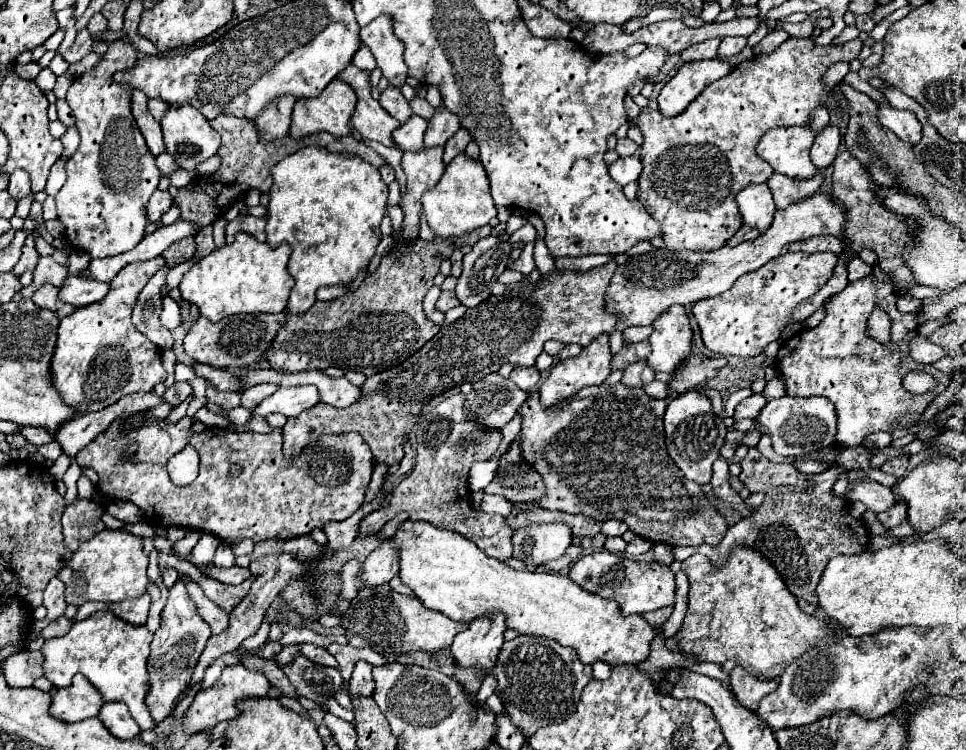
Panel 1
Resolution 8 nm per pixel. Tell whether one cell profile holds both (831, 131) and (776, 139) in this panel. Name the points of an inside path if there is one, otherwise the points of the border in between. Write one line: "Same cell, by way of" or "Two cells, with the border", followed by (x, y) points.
Two cells, with the border (816, 134), (815, 141), (811, 146), (810, 159), (811, 162), (821, 172)

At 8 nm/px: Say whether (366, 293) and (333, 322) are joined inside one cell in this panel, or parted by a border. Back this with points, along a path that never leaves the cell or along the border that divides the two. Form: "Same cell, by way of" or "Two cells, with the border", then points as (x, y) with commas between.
Same cell, by way of (348, 304), (333, 321)

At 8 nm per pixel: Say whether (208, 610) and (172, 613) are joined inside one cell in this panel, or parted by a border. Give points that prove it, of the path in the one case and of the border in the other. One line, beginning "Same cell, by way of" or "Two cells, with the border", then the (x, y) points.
Two cells, with the border (180, 579), (183, 581), (187, 594), (195, 605), (200, 617), (211, 627), (212, 634)

